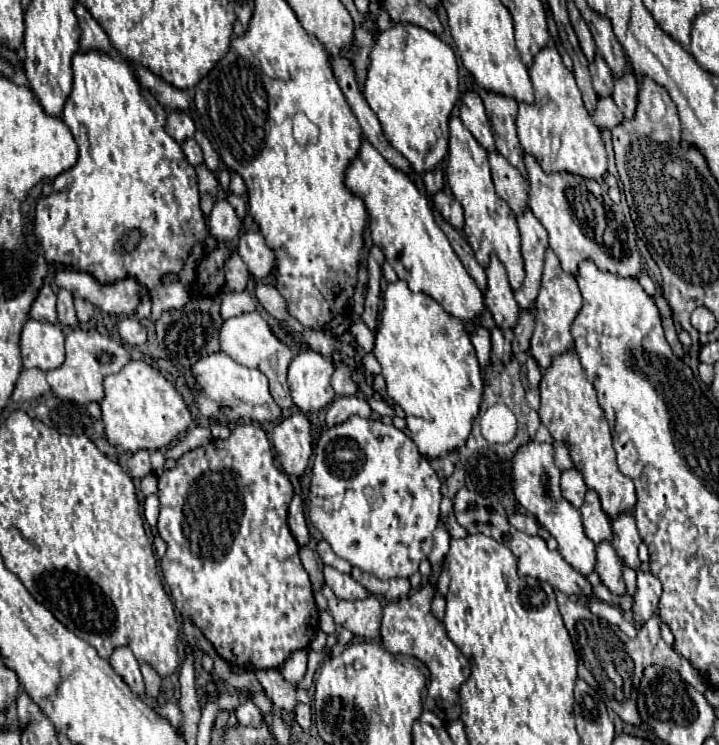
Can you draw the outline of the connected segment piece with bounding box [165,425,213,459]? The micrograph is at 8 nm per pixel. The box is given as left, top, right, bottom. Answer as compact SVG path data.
M197 425L197 427L193 427L193 429L187 431L185 439L181 439L177 445L169 447L169 449L165 451L165 457L167 457L167 459L179 459L179 457L185 455L187 451L193 451L193 449L197 449L197 447L201 447L201 445L207 445L209 441L213 441L211 429L209 429L207 425Z

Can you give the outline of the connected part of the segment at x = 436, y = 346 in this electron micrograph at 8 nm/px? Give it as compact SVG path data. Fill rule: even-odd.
M405 281L389 283L373 355L381 365L387 395L405 411L411 439L431 461L461 449L483 401L483 377L465 323L425 293L413 293Z

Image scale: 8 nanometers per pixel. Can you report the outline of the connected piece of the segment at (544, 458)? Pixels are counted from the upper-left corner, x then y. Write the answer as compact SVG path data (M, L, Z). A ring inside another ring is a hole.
M529 441L513 457L513 479L515 479L515 497L517 501L537 517L537 521L557 539L559 553L583 575L589 575L595 567L595 543L583 531L581 513L569 501L563 501L559 479L561 471L553 461L553 445Z

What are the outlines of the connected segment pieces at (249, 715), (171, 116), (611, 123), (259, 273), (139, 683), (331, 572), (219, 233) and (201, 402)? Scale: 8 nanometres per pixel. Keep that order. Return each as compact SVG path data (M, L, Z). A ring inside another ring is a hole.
M247 699L245 703L241 703L241 705L235 709L235 715L237 715L237 719L239 719L239 723L241 723L243 727L261 727L263 721L265 721L263 713L259 711L259 707L257 707L251 699Z
M169 111L167 113L167 123L165 123L165 131L177 141L185 141L185 137L193 137L195 135L195 125L191 121L191 117L185 111Z
M597 97L593 119L601 129L613 129L623 121L623 113L617 109L611 97Z
M259 231L243 233L237 243L237 253L255 279L263 279L273 271L273 251L265 245L265 239Z
M115 649L109 663L113 665L115 673L123 677L123 681L133 689L133 693L137 695L145 695L145 683L143 683L143 677L141 677L141 671L139 671L139 663L137 659L133 657L131 649Z
M325 565L323 575L325 575L325 583L333 589L333 593L339 599L355 601L355 599L365 599L369 595L367 589L363 585L359 585L351 575L345 575L345 573L329 567L329 565Z
M217 201L209 215L209 231L219 243L231 243L241 233L241 221L227 201Z
M223 351L205 355L197 359L189 369L189 389L193 391L199 415L209 421L217 421L219 407L225 407L225 419L229 425L235 425L239 421L275 421L281 417L279 405L273 401L269 393L267 377L259 369L249 369L239 363L235 363L229 355Z

